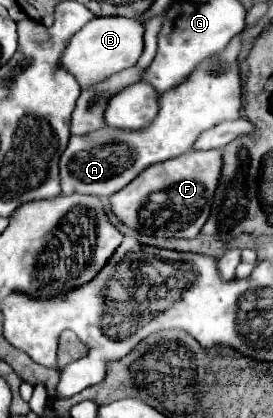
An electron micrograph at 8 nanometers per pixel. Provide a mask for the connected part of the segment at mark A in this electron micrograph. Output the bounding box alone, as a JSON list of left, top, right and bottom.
[60,37,242,197]

